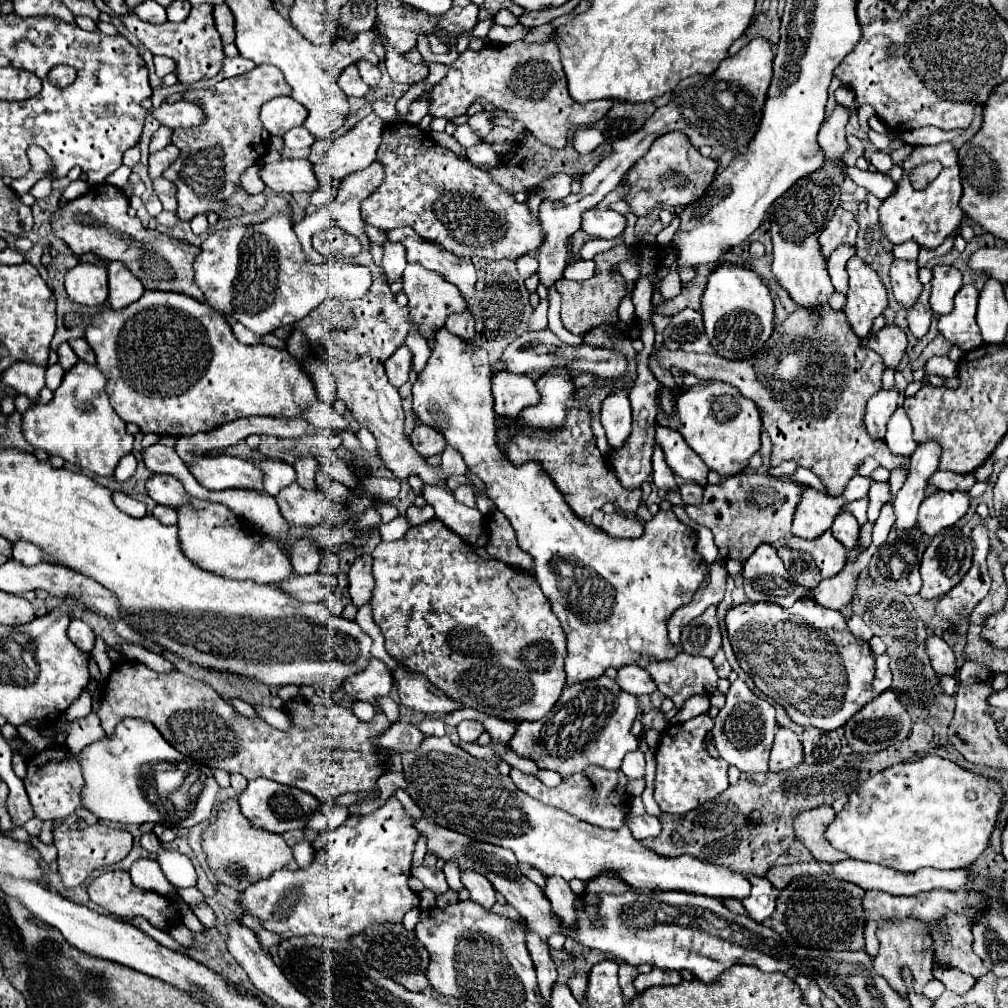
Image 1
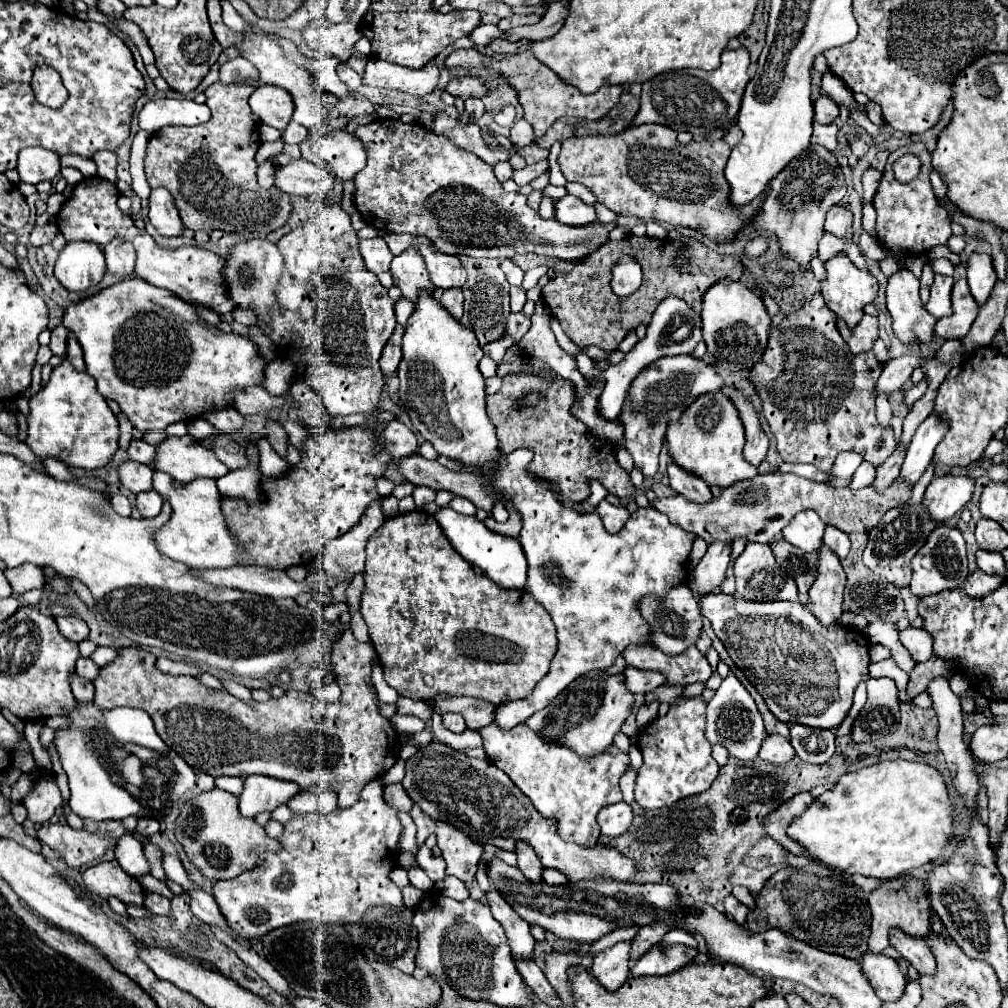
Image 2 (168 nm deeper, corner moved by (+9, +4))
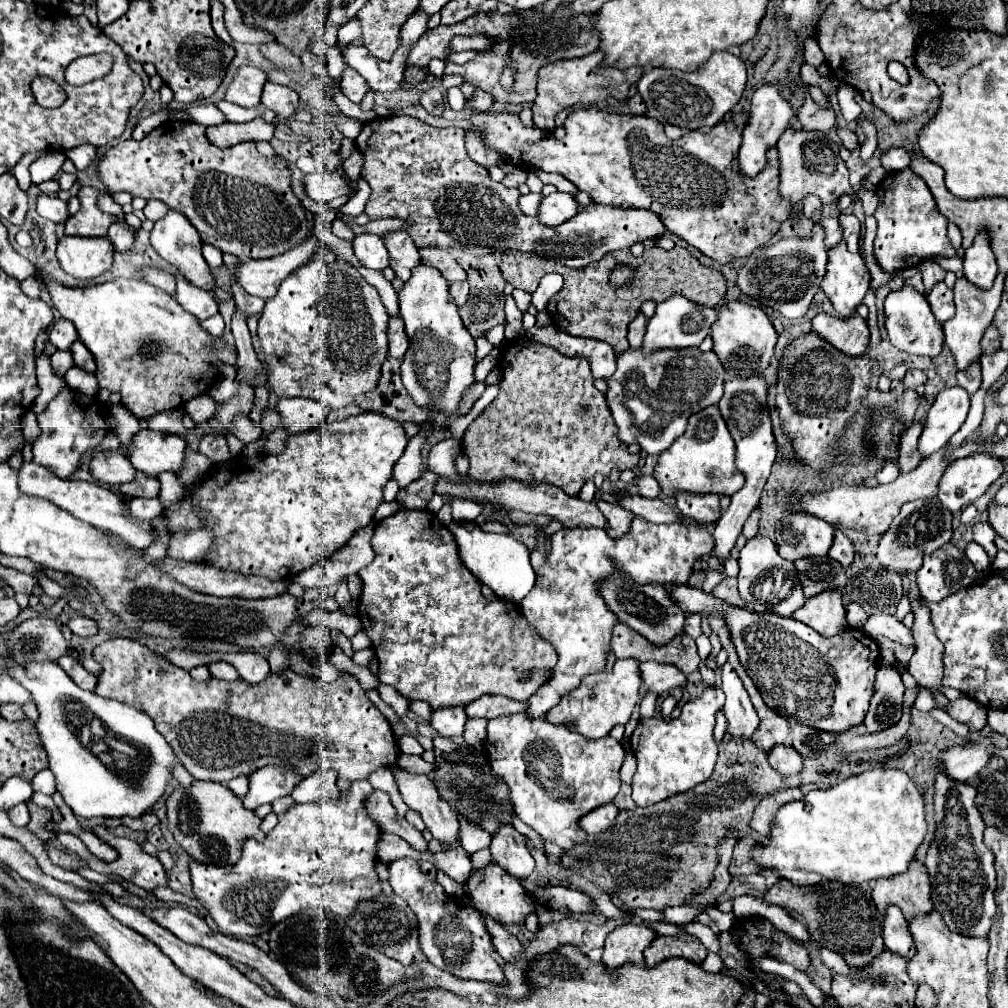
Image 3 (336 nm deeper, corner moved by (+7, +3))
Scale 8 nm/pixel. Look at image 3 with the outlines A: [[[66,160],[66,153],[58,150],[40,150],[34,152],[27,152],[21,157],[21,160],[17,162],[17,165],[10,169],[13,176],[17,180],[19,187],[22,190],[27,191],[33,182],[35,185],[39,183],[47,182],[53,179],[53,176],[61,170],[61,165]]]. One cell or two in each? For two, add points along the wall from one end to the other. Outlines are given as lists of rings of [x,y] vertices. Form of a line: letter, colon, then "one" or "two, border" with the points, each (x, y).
A: two, border (51, 150), (49, 153), (35, 159), (28, 166), (29, 178), (32, 181)

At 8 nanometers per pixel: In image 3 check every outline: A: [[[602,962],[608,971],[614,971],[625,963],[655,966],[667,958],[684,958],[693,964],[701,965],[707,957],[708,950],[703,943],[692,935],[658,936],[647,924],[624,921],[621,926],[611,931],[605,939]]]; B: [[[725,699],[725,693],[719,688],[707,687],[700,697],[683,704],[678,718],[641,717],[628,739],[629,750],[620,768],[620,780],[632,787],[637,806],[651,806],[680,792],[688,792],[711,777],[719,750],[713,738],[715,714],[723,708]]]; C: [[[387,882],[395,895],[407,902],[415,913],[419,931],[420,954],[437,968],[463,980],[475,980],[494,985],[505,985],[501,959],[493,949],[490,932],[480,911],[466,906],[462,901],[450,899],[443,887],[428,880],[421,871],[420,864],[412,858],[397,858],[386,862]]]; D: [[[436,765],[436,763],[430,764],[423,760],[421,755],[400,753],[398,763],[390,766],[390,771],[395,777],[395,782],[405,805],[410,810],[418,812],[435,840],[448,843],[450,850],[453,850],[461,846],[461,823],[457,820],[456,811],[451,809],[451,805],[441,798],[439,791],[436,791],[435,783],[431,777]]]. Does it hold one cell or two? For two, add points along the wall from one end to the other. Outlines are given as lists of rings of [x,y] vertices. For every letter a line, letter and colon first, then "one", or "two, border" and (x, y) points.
A: two, border (657, 935), (643, 951), (644, 962)
B: two, border (629, 750), (634, 755), (636, 762), (636, 768), (630, 785)
C: one
D: two, border (397, 763), (403, 770), (430, 774)

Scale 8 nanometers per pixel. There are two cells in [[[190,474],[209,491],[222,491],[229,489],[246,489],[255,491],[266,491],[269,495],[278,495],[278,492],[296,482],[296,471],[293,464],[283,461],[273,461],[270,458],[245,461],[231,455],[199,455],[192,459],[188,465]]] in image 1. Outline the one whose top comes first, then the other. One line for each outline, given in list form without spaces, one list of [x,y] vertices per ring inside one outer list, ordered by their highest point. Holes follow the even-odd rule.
[[[199,455],[188,465],[190,474],[209,491],[264,490],[263,473],[253,462],[231,455]]]
[[[270,458],[253,461],[254,465],[262,471],[262,481],[264,490],[269,495],[278,495],[278,492],[296,482],[296,471],[293,464],[283,461],[273,461]]]

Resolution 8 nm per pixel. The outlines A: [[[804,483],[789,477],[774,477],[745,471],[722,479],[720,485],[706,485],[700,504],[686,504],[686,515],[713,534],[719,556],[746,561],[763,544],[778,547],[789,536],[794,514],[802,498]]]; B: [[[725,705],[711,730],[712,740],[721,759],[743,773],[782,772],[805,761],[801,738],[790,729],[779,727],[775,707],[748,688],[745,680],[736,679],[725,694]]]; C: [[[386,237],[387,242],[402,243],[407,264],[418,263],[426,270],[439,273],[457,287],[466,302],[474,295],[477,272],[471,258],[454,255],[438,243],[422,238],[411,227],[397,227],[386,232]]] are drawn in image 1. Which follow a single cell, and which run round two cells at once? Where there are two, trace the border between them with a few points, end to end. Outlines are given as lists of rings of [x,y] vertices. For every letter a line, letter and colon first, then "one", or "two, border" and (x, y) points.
A: one
B: two, border (779, 727), (775, 731), (768, 755), (769, 769)
C: one

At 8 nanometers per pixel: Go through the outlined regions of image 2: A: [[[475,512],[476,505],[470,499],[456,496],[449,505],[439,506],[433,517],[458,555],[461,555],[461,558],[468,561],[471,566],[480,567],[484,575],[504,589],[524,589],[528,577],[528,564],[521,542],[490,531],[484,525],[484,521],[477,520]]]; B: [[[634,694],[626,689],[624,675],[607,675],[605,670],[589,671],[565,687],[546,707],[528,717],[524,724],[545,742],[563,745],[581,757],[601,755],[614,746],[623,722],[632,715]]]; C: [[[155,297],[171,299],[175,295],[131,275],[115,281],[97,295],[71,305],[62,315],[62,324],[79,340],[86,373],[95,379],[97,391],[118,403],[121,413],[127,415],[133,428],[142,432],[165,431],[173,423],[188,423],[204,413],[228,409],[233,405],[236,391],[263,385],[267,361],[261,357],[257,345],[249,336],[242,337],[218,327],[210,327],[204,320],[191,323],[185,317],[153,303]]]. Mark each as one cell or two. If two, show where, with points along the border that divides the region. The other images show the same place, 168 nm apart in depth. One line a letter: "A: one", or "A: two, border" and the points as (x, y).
A: two, border (448, 505), (461, 513), (474, 515)
B: one
C: one

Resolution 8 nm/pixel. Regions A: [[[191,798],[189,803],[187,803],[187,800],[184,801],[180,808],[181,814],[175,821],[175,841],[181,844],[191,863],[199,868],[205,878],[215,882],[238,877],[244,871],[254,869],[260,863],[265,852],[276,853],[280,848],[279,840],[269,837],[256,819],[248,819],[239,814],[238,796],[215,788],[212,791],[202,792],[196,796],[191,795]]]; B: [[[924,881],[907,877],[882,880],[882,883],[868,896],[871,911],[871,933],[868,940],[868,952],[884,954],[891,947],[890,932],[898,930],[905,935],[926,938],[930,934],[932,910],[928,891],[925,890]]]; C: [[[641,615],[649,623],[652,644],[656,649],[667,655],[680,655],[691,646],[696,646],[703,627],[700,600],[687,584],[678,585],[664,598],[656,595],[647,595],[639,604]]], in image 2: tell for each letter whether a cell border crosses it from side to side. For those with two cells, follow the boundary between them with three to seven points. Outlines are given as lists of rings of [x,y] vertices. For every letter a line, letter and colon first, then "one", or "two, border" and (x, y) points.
A: one
B: one
C: one

